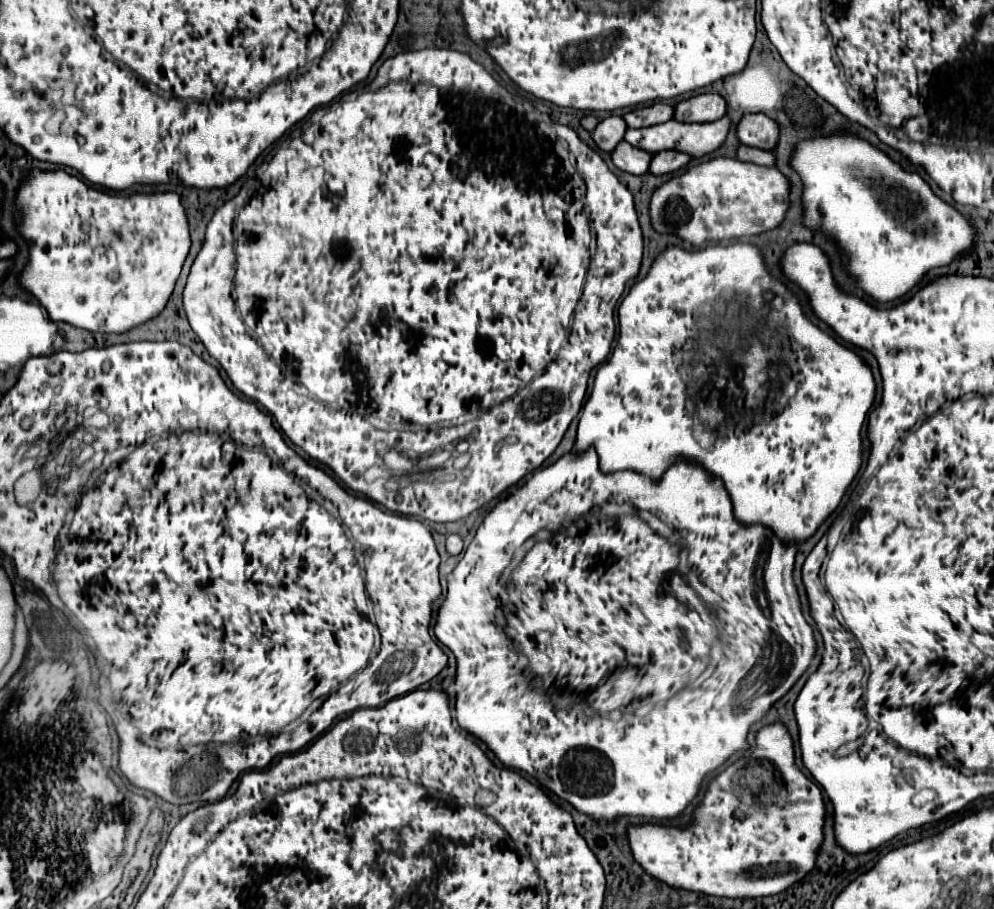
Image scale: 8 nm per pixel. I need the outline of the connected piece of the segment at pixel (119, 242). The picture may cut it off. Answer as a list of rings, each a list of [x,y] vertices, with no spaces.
[[[32,170],[26,178],[26,182],[20,186],[18,190],[18,208],[24,214],[24,218],[20,220],[20,232],[22,236],[28,240],[30,244],[30,262],[28,268],[22,272],[20,284],[38,298],[38,302],[48,310],[52,320],[62,320],[62,322],[70,322],[72,326],[78,328],[86,328],[90,332],[126,332],[154,316],[158,316],[158,312],[164,308],[164,304],[168,302],[172,290],[174,290],[174,282],[182,270],[182,264],[188,256],[190,250],[190,234],[188,234],[188,220],[186,220],[186,212],[180,204],[180,196],[174,192],[164,192],[164,194],[134,194],[134,196],[108,196],[100,190],[94,190],[92,186],[88,186],[86,182],[58,170],[58,172],[40,172],[40,170]]]

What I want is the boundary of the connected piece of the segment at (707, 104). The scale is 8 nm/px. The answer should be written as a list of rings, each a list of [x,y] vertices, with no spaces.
[[[698,94],[676,106],[676,120],[682,122],[714,122],[726,116],[726,100],[720,94]]]

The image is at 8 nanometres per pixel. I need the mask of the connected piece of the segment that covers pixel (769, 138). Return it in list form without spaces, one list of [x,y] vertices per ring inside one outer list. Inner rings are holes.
[[[746,114],[738,124],[738,140],[746,146],[772,150],[778,144],[780,126],[766,114]]]

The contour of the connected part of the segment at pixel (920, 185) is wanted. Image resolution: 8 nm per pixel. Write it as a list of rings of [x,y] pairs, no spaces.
[[[856,136],[802,140],[802,148],[798,148],[792,158],[792,168],[804,182],[804,226],[822,230],[836,240],[846,254],[848,274],[856,278],[856,286],[880,302],[900,298],[914,288],[928,270],[954,262],[962,250],[974,244],[974,228],[968,218],[934,196],[918,172],[906,172],[866,140],[858,140]]]

